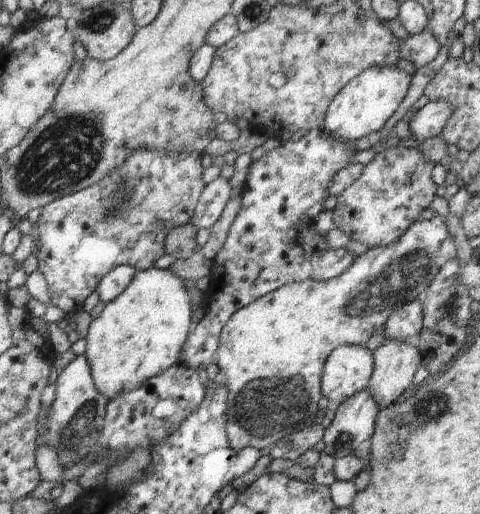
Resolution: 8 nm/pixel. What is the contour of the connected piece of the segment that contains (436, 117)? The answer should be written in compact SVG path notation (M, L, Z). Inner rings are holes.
M448 101L429 102L416 112L410 121L412 137L419 142L441 135L454 107Z

